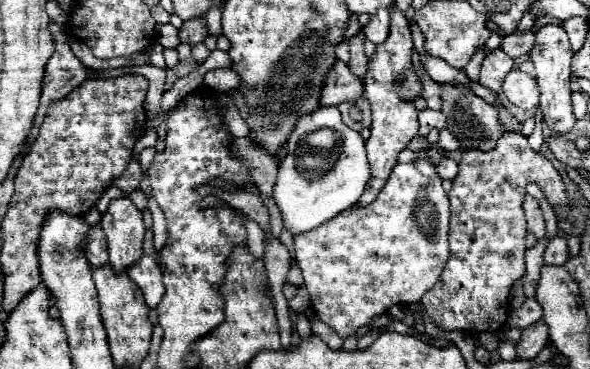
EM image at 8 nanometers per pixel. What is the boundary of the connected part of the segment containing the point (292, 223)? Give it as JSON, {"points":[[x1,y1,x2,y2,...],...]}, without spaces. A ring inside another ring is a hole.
{"points":[[319,107,313,115,305,115,297,121,287,145,287,155,279,161,279,175,273,189,273,199,281,211,283,227,289,229,293,235,299,235,327,223,337,213,359,201,367,181,369,181,369,163,367,163,365,139,361,137,361,133,349,129,343,123,341,111,337,107],[323,127,335,131,341,137,337,153,331,159,317,159,317,155,299,155,297,149,301,147,305,137]]}

